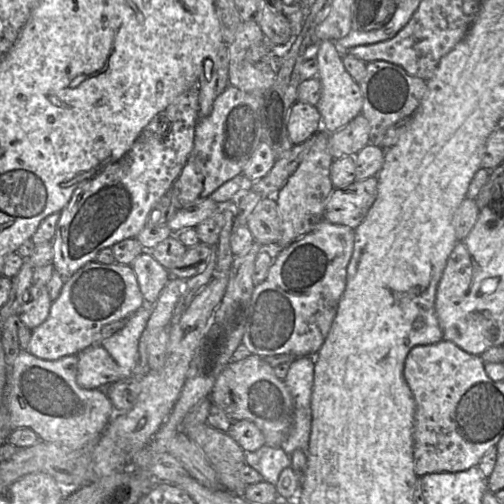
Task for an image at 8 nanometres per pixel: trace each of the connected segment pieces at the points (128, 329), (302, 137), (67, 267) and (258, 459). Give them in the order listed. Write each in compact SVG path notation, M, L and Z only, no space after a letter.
M144 303L141 309L128 318L122 329L101 343L118 364L120 379L131 376L136 367L140 338L152 314L153 306Z
M297 101L288 118L288 134L294 145L302 144L322 129L322 117L316 105Z
M198 87L178 96L144 127L131 148L116 162L107 165L94 177L82 182L73 192L69 202L60 212L53 245L54 270L64 279L94 261L98 252L112 247L127 238L136 237L145 227L148 214L155 203L172 187L178 178L194 146L195 126L199 120Z
M264 445L256 451L246 451L245 462L259 472L264 481L276 485L282 470L291 466L291 457L282 449L282 447Z

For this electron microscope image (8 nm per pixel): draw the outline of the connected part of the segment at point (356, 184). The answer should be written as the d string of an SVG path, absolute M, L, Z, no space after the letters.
M377 176L354 181L346 188L335 188L326 204L324 220L355 230L367 216L377 193Z

